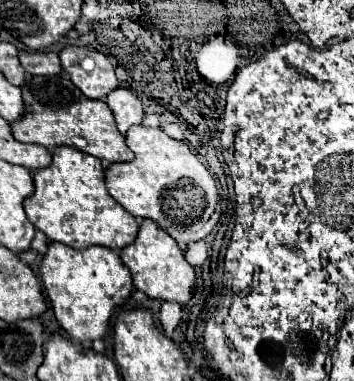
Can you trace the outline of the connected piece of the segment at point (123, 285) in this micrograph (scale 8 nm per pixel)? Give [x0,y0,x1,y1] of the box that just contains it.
[38,243,134,343]

